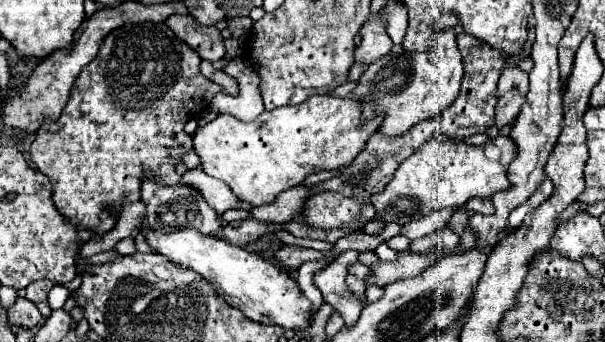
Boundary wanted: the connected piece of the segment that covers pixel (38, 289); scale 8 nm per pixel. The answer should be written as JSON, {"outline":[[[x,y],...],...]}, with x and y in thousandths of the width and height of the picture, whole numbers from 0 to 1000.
{"outline":[[[61,822],[61,827],[51,827],[45,839],[45,874],[61,892],[61,904],[68,909],[68,921],[74,933],[84,921],[84,904],[78,886],[78,860],[84,839],[88,839],[88,822]]]}

